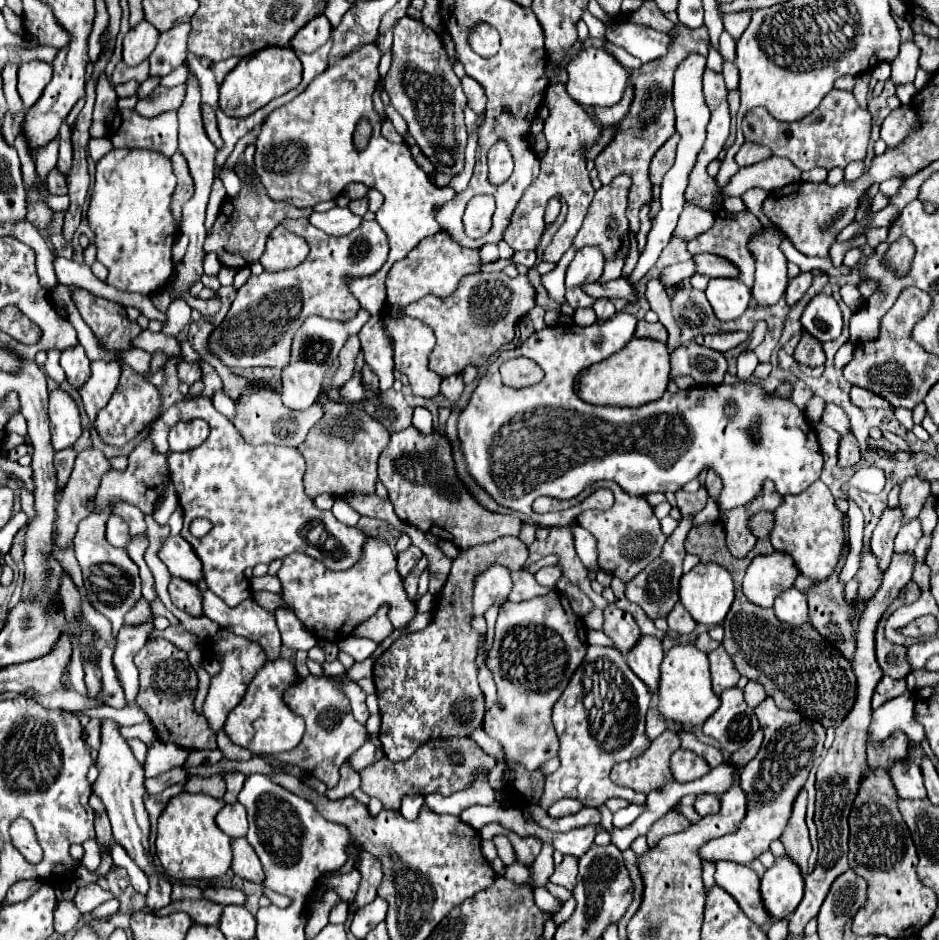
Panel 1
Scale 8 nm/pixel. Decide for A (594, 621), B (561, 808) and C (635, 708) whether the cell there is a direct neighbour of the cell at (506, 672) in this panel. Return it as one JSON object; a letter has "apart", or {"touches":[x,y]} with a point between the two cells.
{"A":{"touches":[583,623]},"B":"apart","C":{"touches":[559,698]}}

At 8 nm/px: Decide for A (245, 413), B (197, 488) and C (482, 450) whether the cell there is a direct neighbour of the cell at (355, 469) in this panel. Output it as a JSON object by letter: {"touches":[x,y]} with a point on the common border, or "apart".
{"A":{"touches":[313,425]},"B":{"touches":[304,474]},"C":"apart"}

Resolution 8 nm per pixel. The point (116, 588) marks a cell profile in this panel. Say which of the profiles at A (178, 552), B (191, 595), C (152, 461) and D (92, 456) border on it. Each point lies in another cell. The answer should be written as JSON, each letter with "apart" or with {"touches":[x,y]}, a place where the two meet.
{"A":"apart","B":"apart","C":{"touches":[102,513]},"D":{"touches":[77,526]}}

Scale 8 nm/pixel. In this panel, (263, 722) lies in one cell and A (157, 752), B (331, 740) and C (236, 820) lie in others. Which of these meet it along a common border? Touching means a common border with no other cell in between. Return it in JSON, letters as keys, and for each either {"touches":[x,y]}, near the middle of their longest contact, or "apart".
{"A":"apart","B":{"touches":[295,713]},"C":"apart"}

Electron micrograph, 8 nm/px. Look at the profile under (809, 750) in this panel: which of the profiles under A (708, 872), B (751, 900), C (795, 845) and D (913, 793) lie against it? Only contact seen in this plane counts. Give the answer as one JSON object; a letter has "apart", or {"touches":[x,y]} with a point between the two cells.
{"A":{"touches":[708,860]},"B":{"touches":[732,861]},"C":{"touches":[790,815]},"D":"apart"}

